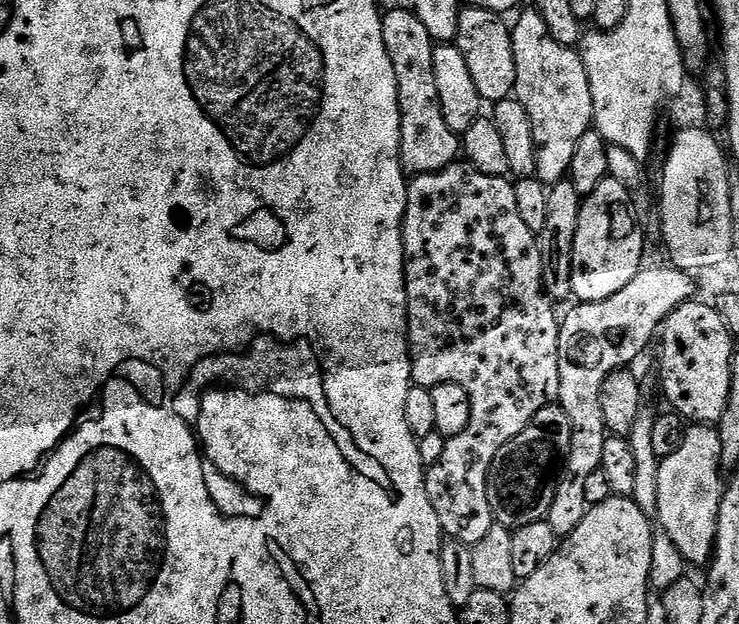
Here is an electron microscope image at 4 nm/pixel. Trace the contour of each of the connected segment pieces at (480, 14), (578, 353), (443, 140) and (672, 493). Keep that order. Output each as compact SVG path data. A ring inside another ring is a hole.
M464 6L460 9L458 18L458 34L454 41L458 50L462 50L462 58L466 58L466 67L470 69L470 78L474 78L474 87L478 89L481 101L495 102L507 100L516 91L516 67L514 66L514 42L512 30L501 13Z
M675 266L668 268L641 267L640 273L630 278L630 286L622 286L618 294L610 294L610 298L602 298L602 302L589 304L577 303L568 313L563 313L560 320L560 333L558 334L558 386L560 394L558 403L562 410L566 410L566 418L570 418L570 450L564 460L564 468L558 478L558 490L554 490L554 502L550 502L547 514L549 526L554 529L557 538L563 538L572 533L588 513L589 505L586 502L586 481L590 474L601 471L602 450L604 440L610 436L608 428L602 418L602 382L619 368L635 365L635 360L648 348L648 343L657 339L666 317L680 304L687 304L693 299L696 284L691 275L684 269Z
M411 7L392 8L381 15L382 42L386 42L386 54L390 54L390 62L394 66L394 78L398 82L398 106L400 107L400 165L405 173L413 177L431 172L441 172L457 163L462 152L461 137L450 126L446 126L446 118L442 114L442 106L438 102L438 82L434 79L434 50L436 44L426 31L426 26L417 18Z
M697 424L685 431L682 446L674 450L674 454L659 461L654 516L658 524L660 519L659 527L674 542L679 554L689 565L704 566L712 558L718 530L718 502L722 491L721 454L719 431L706 424Z

